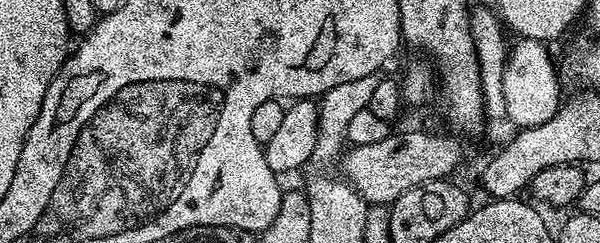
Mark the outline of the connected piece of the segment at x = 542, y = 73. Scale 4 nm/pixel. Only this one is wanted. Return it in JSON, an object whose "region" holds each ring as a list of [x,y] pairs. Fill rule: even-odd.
{"region":[[[518,38],[516,45],[510,48],[507,56],[507,62],[503,66],[502,73],[502,90],[505,96],[505,113],[506,120],[515,124],[516,128],[535,129],[542,123],[547,123],[549,119],[556,114],[561,104],[559,97],[559,79],[555,65],[548,51],[550,49],[544,42],[533,40],[531,38]]]}

